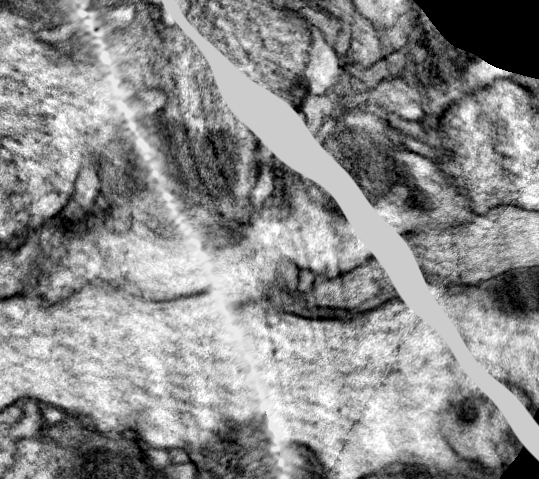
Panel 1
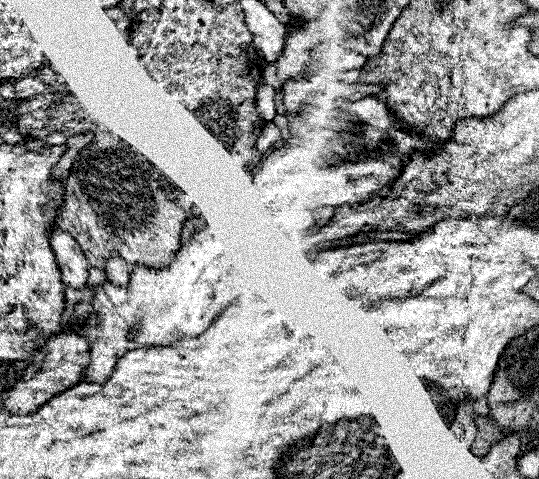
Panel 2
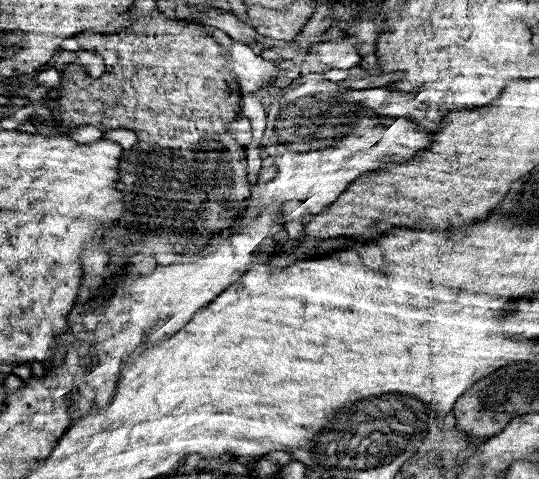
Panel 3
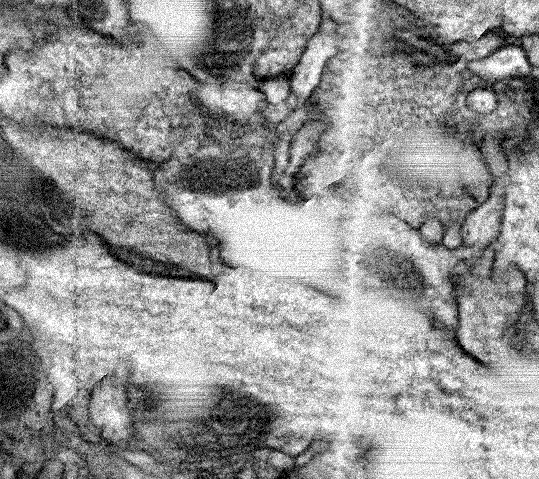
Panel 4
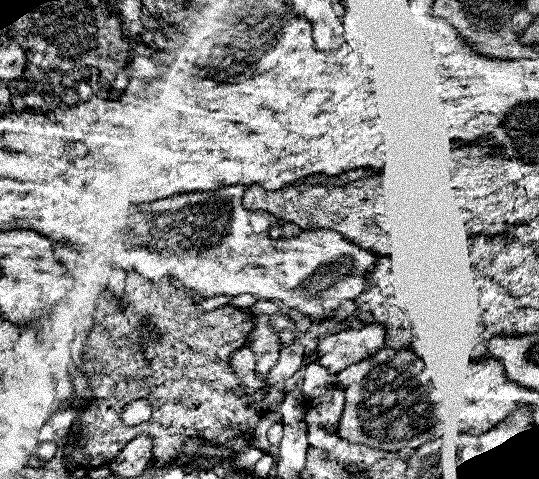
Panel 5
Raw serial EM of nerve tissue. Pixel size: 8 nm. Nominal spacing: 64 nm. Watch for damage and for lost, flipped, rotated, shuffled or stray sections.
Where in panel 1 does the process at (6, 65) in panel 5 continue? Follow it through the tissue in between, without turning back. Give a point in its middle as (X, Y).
(30, 421)

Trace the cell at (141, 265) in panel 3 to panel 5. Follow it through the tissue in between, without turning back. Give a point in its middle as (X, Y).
(116, 281)

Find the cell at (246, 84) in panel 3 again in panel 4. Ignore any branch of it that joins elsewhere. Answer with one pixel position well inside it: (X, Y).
(304, 77)

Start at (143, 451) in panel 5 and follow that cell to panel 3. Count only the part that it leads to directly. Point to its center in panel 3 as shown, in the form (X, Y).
(48, 79)

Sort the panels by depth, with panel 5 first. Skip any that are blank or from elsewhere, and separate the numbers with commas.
5, 4, 2, 1, 3

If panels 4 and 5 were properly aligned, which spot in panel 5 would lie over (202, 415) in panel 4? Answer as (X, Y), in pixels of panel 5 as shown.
(241, 42)

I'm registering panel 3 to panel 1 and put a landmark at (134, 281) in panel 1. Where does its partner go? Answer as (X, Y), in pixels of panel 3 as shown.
(177, 302)

